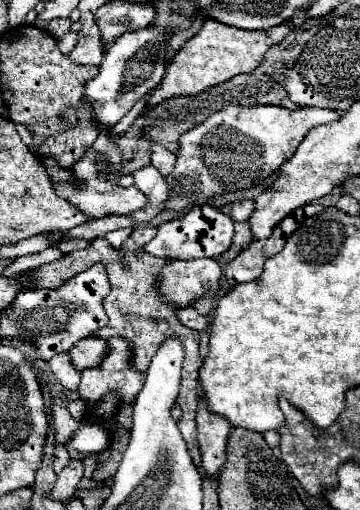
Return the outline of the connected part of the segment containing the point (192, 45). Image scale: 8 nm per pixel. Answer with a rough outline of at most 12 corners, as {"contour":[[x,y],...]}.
{"contour":[[207,19],[147,107],[251,73],[289,31]]}

